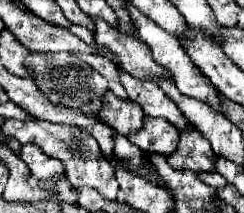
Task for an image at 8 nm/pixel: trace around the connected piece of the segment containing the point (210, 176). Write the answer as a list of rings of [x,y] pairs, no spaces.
[[[217,171],[207,173],[207,175],[199,175],[199,179],[201,179],[203,183],[207,183],[209,187],[213,187],[213,189],[221,189],[221,187],[225,187],[225,185],[227,185],[227,181],[225,181]]]

